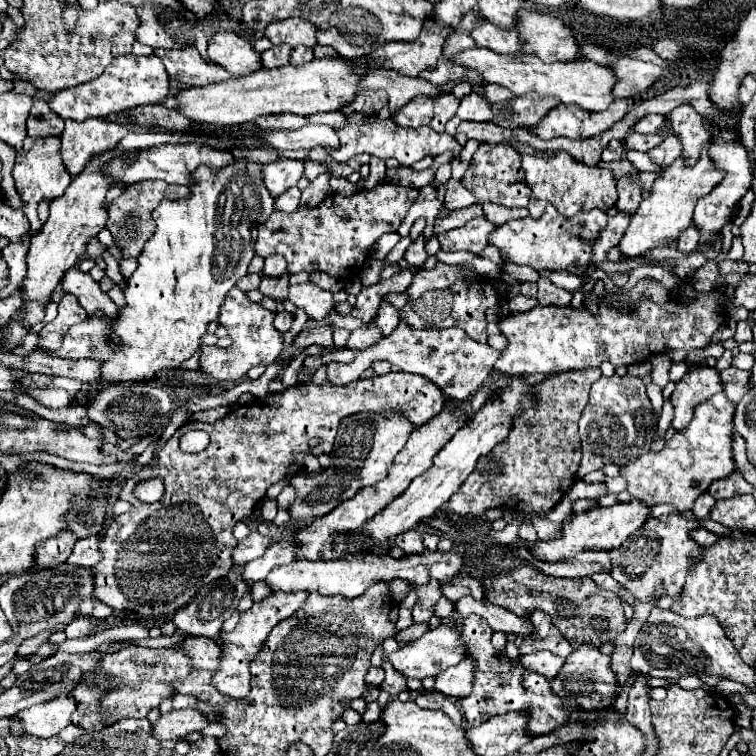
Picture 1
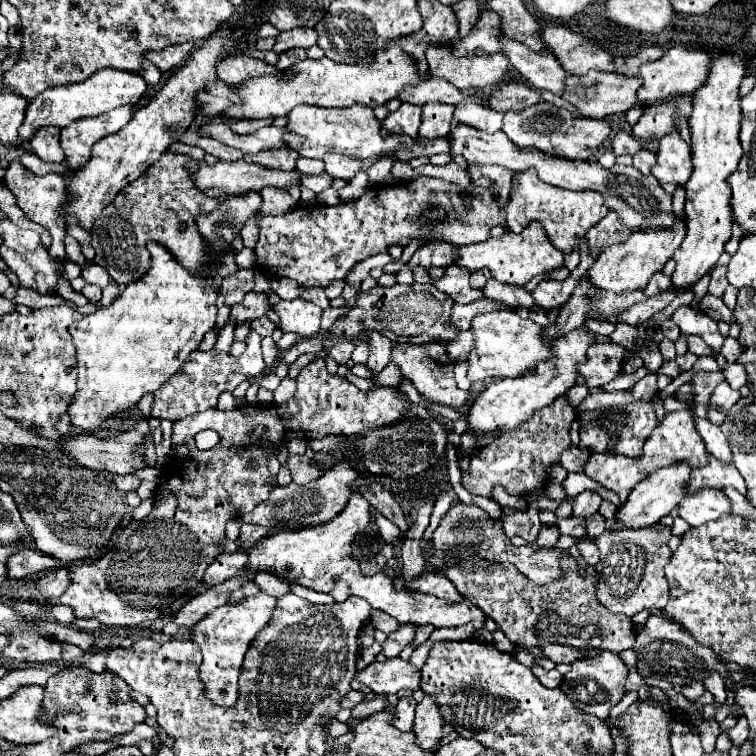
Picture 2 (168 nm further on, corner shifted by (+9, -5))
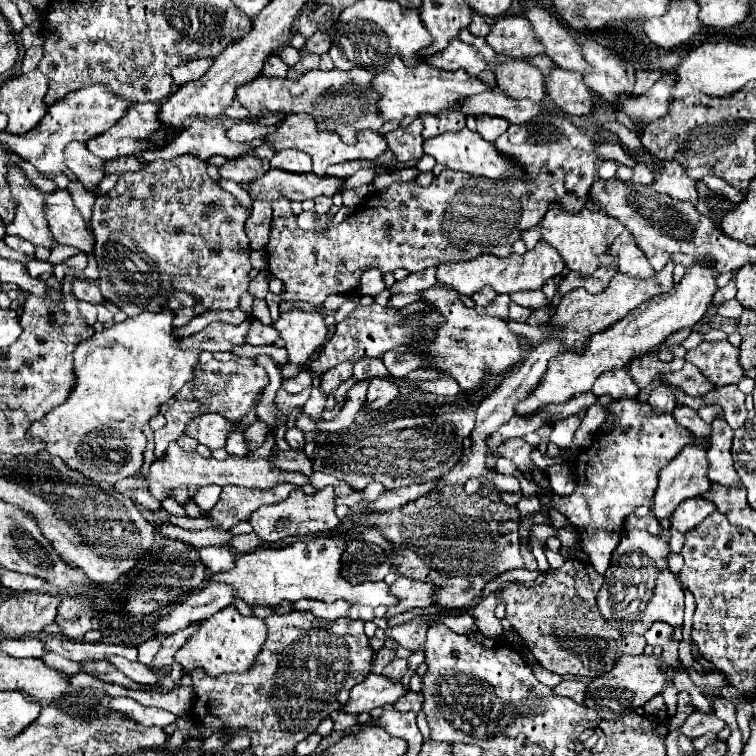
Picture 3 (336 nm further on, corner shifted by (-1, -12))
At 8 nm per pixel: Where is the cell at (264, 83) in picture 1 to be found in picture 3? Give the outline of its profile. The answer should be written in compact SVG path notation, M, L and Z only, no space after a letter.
M393 58L391 68L373 76L371 90L379 92L377 114L385 120L401 122L403 118L415 118L415 116L421 116L427 112L435 114L435 112L447 110L447 108L455 106L459 100L463 100L465 96L485 92L487 86L479 78L475 78L463 70L443 72L441 68L431 68L431 64L425 64L423 60L419 60L419 64L415 68L407 68L399 58Z

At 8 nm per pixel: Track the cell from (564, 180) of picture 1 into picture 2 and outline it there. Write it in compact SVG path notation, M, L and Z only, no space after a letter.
M529 169L529 173L521 173L521 177L517 177L517 183L511 189L511 197L505 207L505 213L507 213L509 231L521 233L523 227L527 227L531 221L539 221L543 225L551 245L567 255L579 245L579 241L585 237L585 233L593 225L597 225L597 221L601 221L605 217L605 213L609 213L609 209L605 207L601 193L593 193L593 191L573 193L567 189L557 189L553 185L539 181L537 173L533 173L533 169Z

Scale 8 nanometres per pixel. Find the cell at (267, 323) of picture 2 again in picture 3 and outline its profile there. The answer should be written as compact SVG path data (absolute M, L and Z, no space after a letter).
M255 320L245 340L247 344L261 346L261 344L275 344L277 338L279 338L279 330L275 330L273 324L263 324L261 320Z

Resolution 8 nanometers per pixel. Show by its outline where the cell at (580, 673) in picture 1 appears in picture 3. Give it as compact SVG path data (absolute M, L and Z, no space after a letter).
M621 656L611 672L593 678L587 684L587 696L585 706L593 708L601 714L601 718L611 718L611 712L617 716L627 714L629 710L641 708L645 702L649 702L655 694L663 692L665 676L659 670L659 664L653 656Z

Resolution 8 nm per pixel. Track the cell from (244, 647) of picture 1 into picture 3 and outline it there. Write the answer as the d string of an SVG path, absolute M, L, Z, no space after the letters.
M227 606L221 612L213 614L211 618L203 620L199 632L187 640L187 644L175 654L175 660L187 670L201 666L209 676L221 676L223 672L239 674L251 668L255 656L261 652L265 638L267 638L267 624L263 618L243 616L235 606Z

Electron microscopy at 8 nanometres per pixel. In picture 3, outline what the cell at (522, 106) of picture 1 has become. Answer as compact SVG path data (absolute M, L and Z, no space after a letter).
M523 60L501 62L495 70L497 90L513 100L531 100L541 104L545 98L545 76Z

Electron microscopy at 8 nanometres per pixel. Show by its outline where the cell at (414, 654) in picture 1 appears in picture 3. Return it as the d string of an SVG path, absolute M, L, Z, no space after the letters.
M369 674L361 684L355 684L349 694L349 702L343 706L343 712L361 714L377 706L395 704L401 696L409 692L409 686L395 682L381 674Z

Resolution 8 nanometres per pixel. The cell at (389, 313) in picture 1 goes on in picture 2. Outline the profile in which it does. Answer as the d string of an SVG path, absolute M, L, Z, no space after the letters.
M367 333L367 343L371 345L371 353L369 353L369 359L367 359L365 367L375 377L375 375L379 375L389 365L393 343L387 337L377 335L377 333Z

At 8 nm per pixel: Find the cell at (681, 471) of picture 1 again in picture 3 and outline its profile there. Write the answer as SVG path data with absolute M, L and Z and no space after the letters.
M635 398L613 402L609 418L615 420L615 430L599 436L577 456L577 486L573 494L553 494L553 508L577 526L581 546L599 574L605 574L609 568L611 552L621 538L623 520L633 514L635 508L651 506L659 470L667 466L671 456L677 456L687 444L691 444L691 440L695 440L671 414L655 414L649 404L639 404Z

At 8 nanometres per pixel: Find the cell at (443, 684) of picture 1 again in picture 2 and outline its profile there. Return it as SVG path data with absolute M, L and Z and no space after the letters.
M425 695L423 701L417 705L415 725L413 725L417 747L421 747L423 751L437 749L441 745L441 739L445 735L449 735L451 731L453 731L453 727L441 717L433 697Z

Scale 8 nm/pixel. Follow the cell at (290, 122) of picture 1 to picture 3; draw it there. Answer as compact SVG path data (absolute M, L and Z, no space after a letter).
M241 122L241 124L229 126L227 136L233 142L251 142L257 136L257 126L253 122Z

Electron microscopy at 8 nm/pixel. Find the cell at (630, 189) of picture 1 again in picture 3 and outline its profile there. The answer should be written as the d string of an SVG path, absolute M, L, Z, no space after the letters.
M623 230L615 238L615 242L607 250L607 254L615 258L619 272L625 272L629 276L639 276L639 278L647 278L647 276L653 274L653 268L651 268L649 260L637 248L631 232L627 232L627 230Z

